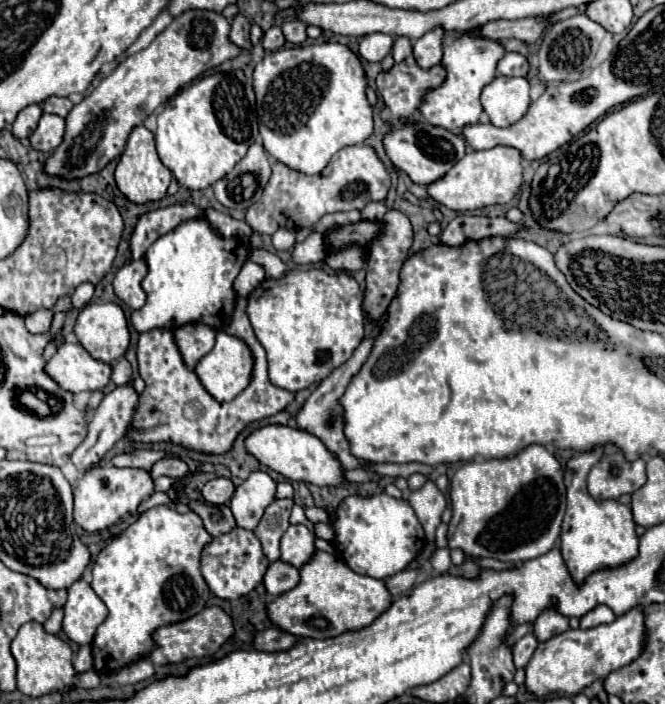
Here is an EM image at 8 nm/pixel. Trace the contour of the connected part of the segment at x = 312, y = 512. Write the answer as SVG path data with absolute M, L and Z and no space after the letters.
M309 507L309 509L305 509L305 517L309 521L313 521L313 523L317 523L317 521L323 521L323 523L331 521L329 513L325 509L321 509L321 507Z

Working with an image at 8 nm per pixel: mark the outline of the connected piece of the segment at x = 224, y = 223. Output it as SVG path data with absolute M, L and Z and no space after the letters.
M207 209L205 211L205 219L213 225L213 229L217 233L221 233L223 237L251 237L251 227L245 225L245 221L237 221L225 213L219 213L215 209Z

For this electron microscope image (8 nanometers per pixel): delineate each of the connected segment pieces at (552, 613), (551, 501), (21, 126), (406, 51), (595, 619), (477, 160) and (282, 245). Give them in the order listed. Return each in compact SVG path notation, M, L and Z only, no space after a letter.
M545 609L533 623L533 635L539 641L549 641L551 637L569 629L569 619L555 609Z
M529 445L513 457L467 461L450 480L453 517L449 523L449 549L463 549L473 557L493 557L505 563L535 559L553 549L565 513L565 485L559 461L543 445Z
M29 105L23 111L19 111L19 115L17 115L15 123L13 123L13 135L17 139L29 137L33 133L33 129L37 127L41 115L43 115L43 109L39 105Z
M395 37L395 43L393 43L393 51L391 51L393 59L395 59L397 63L401 63L401 61L405 61L405 59L407 59L411 53L413 53L413 45L411 45L411 39L409 39L409 37Z
M599 605L597 609L593 609L585 617L581 617L581 629L589 629L589 627L613 623L613 621L615 621L613 611L609 607L605 607L605 605Z
M497 145L487 151L471 151L457 161L457 165L453 165L453 169L441 181L429 185L427 191L437 203L453 211L475 211L489 205L509 203L523 185L521 159L521 151L507 145Z
M279 227L279 229L271 235L271 239L273 239L275 249L285 251L285 249L289 249L289 247L295 245L295 231L293 231L293 229L287 229L287 227Z

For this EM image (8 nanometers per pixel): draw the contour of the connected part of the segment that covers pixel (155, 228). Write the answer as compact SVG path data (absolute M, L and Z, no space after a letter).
M177 203L171 207L163 209L153 209L143 213L137 219L137 225L129 237L129 249L133 259L143 259L151 243L161 237L171 233L175 227L179 227L183 221L203 217L203 209L193 205L193 203Z

